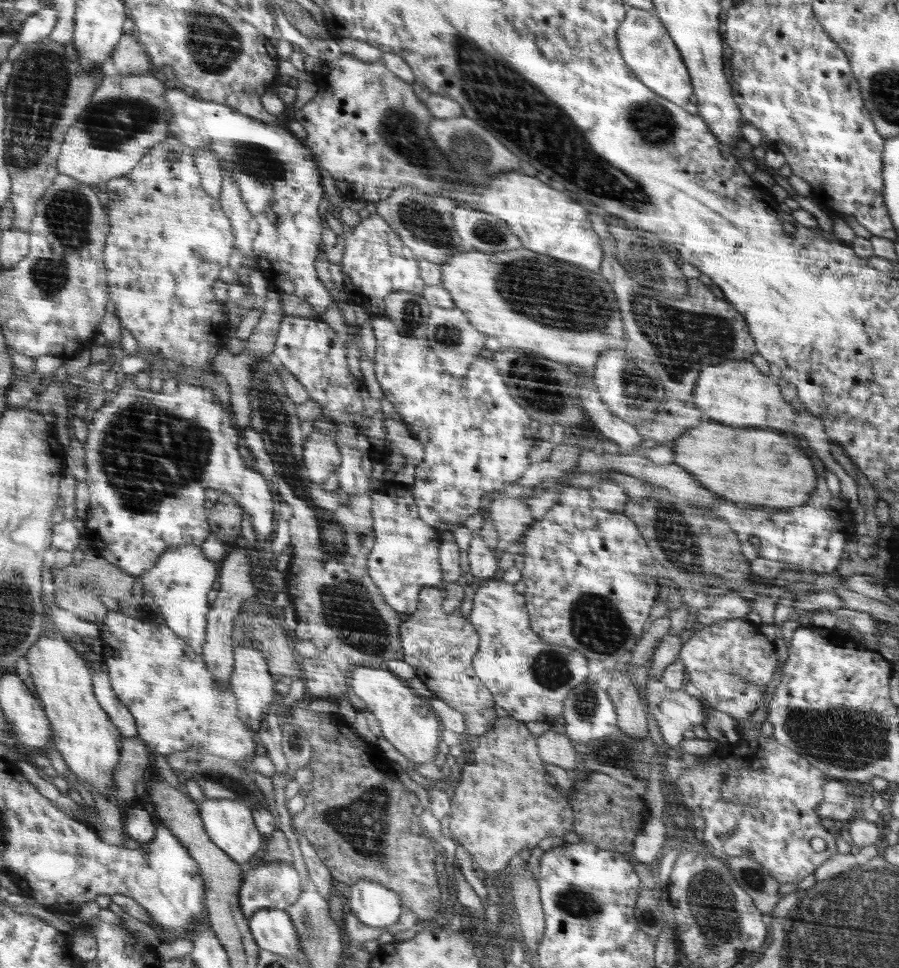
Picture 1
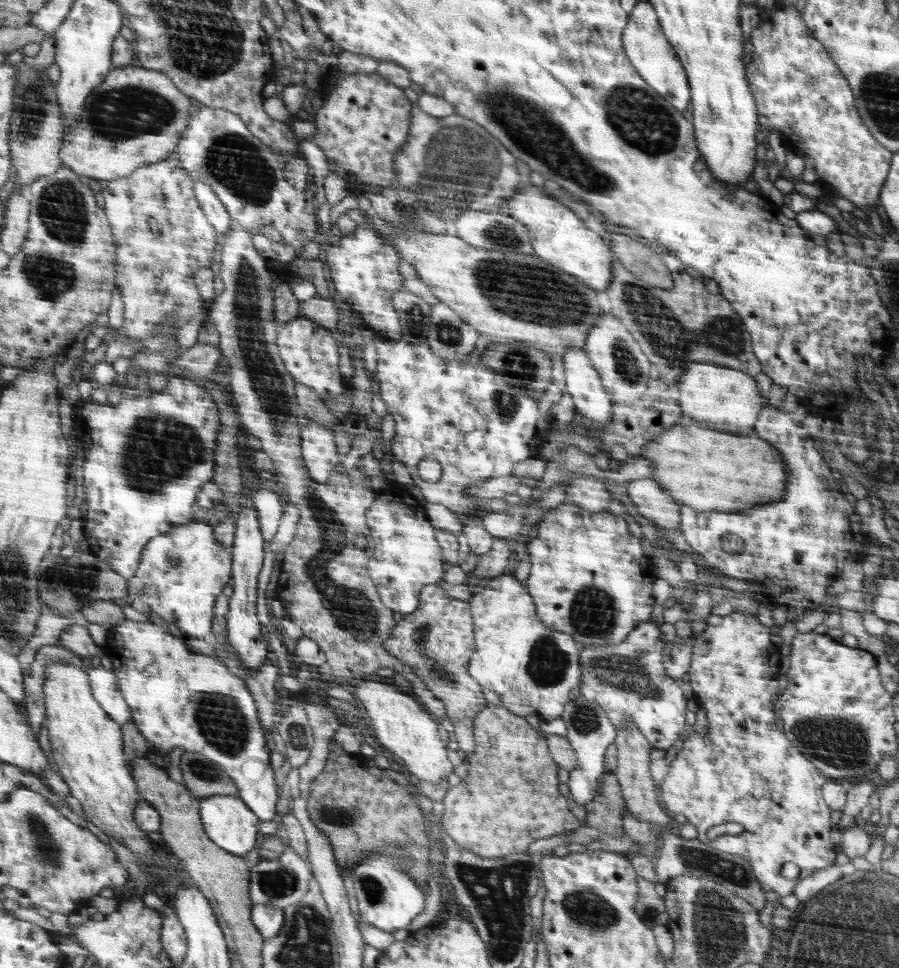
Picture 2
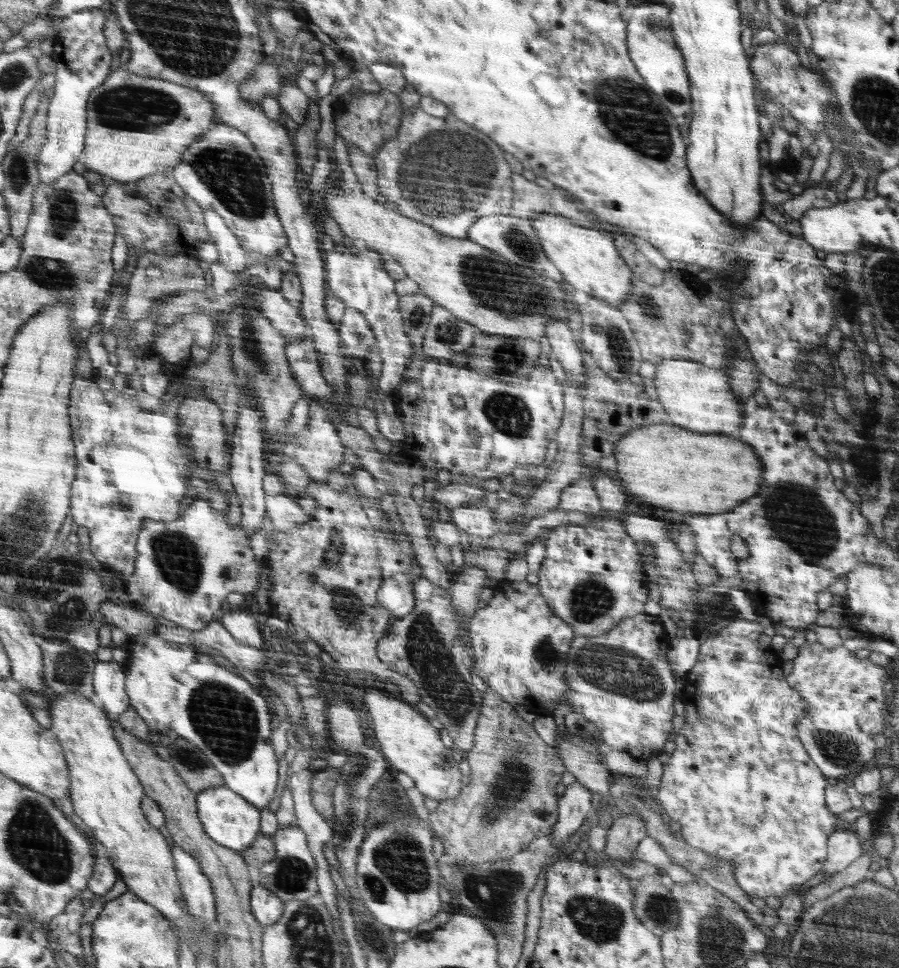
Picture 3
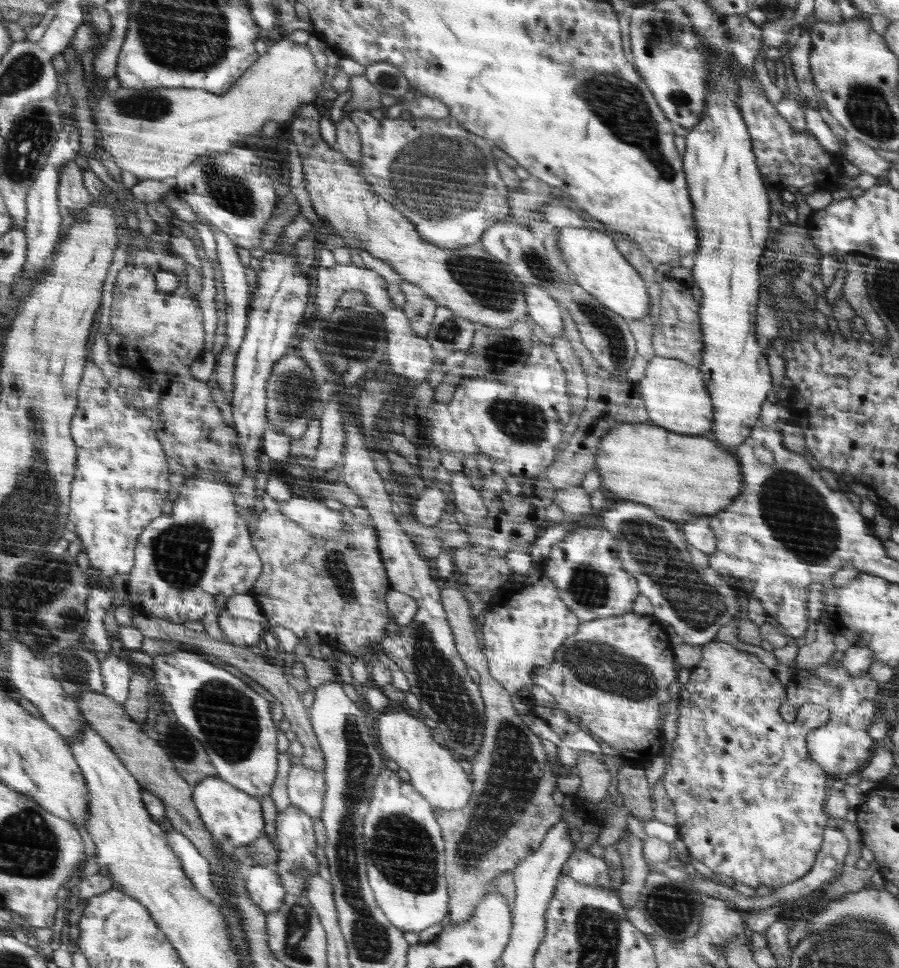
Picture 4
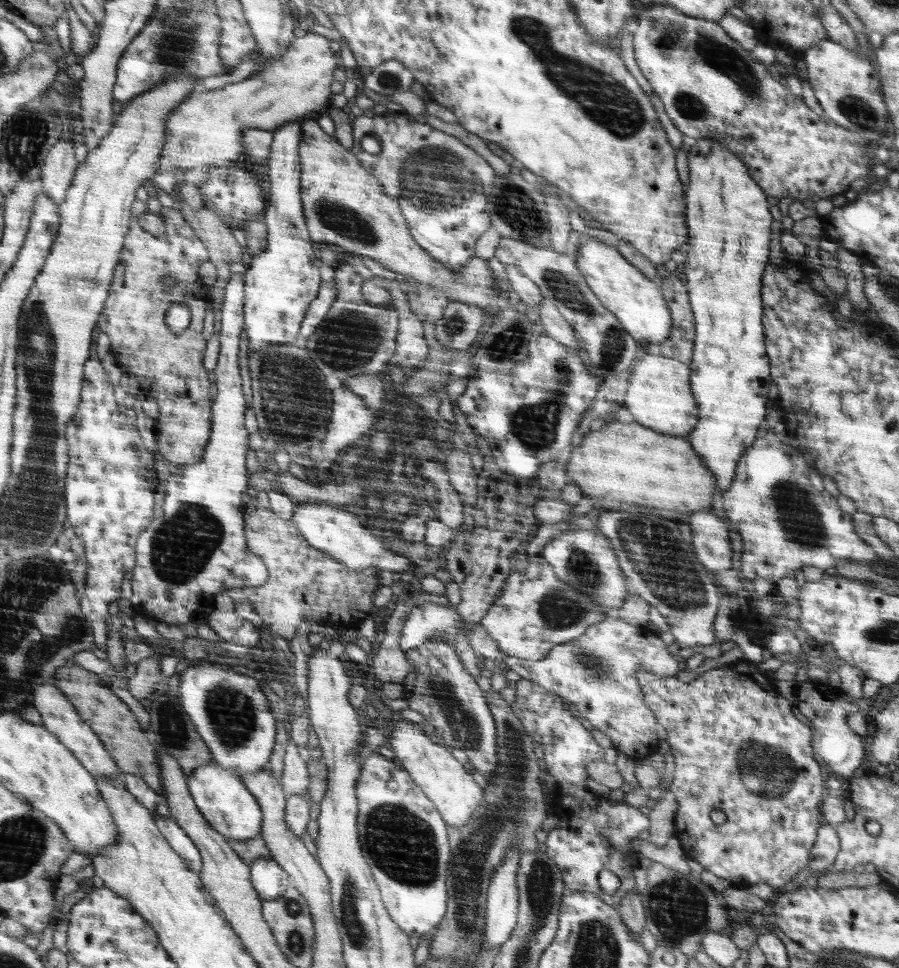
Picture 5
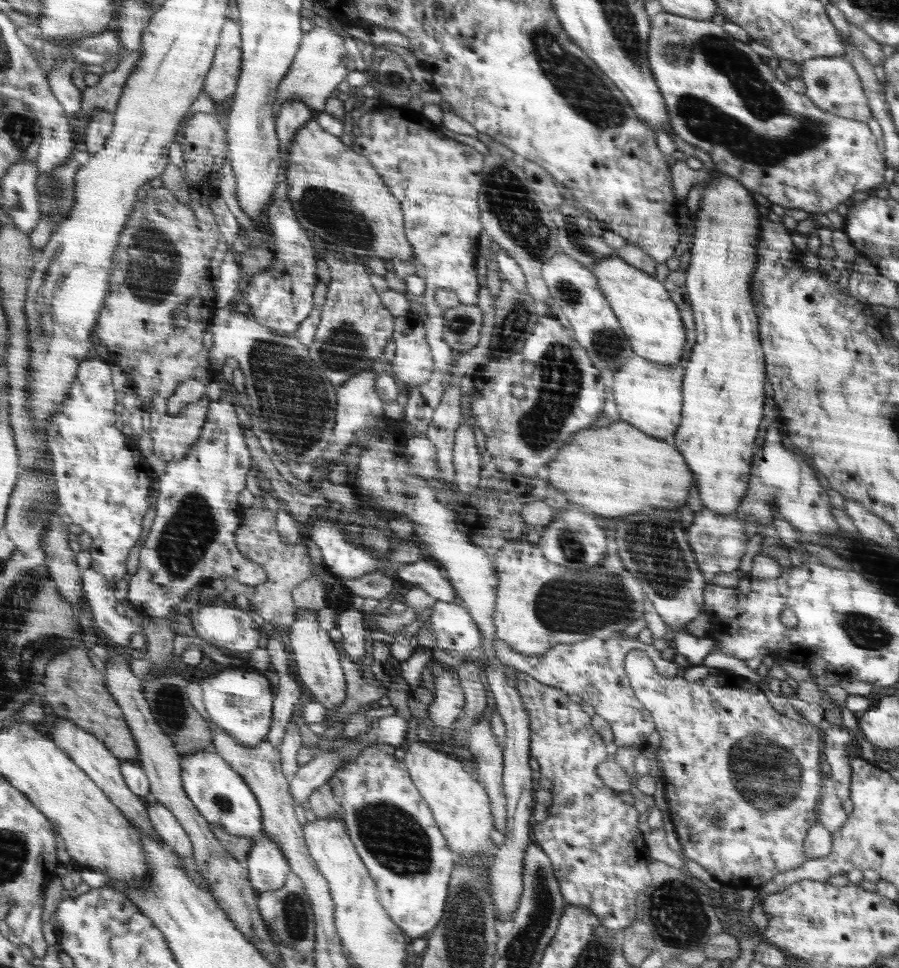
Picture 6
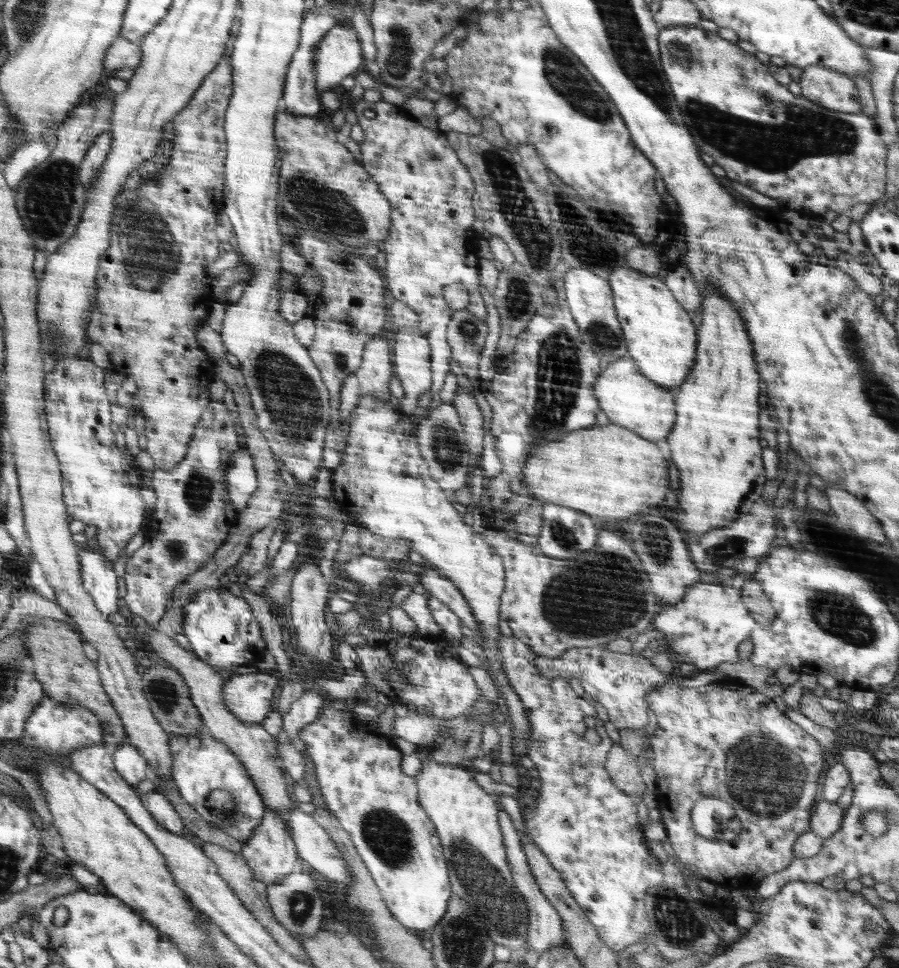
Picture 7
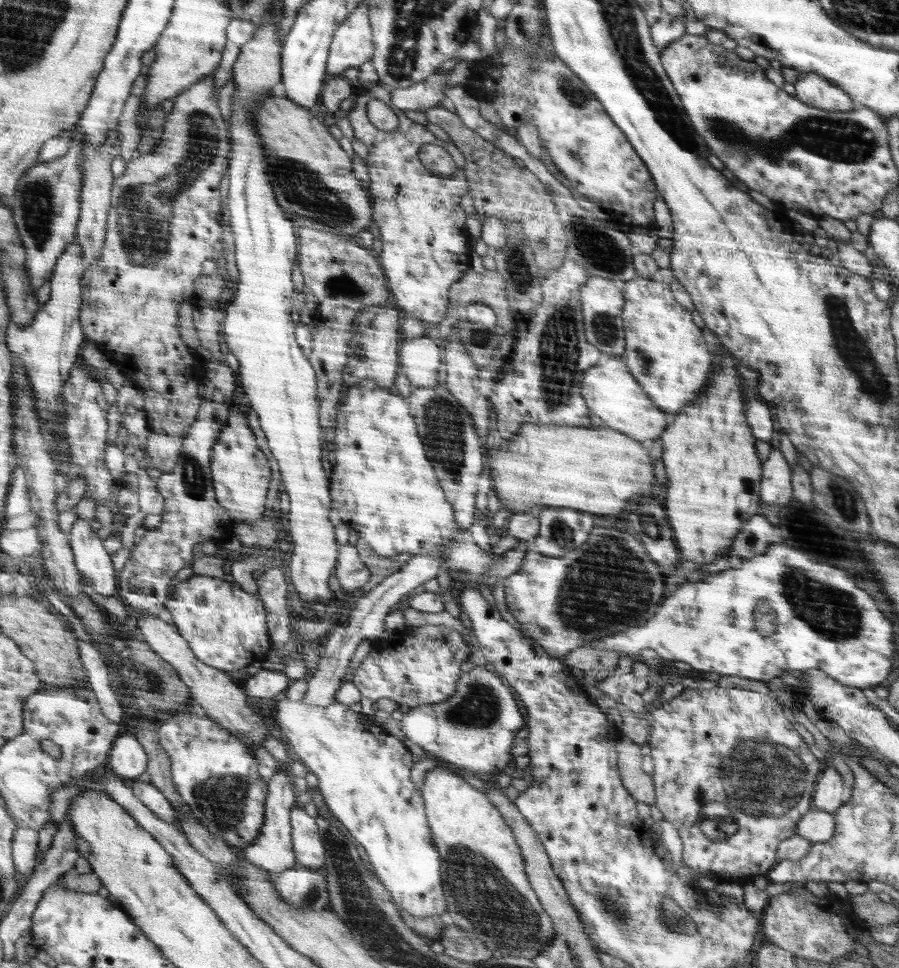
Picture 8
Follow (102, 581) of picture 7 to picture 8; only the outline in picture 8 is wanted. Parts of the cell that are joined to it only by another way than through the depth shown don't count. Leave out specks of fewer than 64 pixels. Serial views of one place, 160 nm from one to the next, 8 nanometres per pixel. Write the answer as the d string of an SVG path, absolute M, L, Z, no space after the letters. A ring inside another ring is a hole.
M78 517L70 534L76 565L85 574L84 581L92 590L102 596L114 596L118 593L116 572L110 554L96 533L91 522Z

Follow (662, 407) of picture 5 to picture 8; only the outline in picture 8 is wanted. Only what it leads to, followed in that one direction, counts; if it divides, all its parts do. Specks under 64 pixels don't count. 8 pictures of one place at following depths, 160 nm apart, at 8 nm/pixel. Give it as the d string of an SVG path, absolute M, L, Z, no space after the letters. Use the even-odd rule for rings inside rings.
M607 355L588 372L588 380L584 380L584 400L592 404L592 414L600 416L604 426L628 432L628 436L636 436L636 440L656 440L668 424L662 410L650 402L642 385L631 375L623 357Z

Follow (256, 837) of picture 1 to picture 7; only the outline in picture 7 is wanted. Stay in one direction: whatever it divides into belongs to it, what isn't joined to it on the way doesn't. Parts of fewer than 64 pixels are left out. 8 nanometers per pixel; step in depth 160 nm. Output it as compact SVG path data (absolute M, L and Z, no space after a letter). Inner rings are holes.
M194 733L185 737L171 736L173 753L172 776L180 796L192 809L210 824L239 841L247 841L262 824L266 806L256 788L255 781L247 773L242 761L221 740L206 734Z

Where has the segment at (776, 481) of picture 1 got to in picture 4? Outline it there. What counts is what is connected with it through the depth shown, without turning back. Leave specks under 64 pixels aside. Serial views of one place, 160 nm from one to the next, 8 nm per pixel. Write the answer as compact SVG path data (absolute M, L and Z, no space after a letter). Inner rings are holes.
M646 422L646 423L626 423L618 425L614 430L610 431L605 437L600 439L598 443L597 449L595 450L595 469L597 470L598 474L600 474L601 486L602 488L606 488L608 492L611 492L610 495L612 498L616 498L616 496L612 496L612 494L618 494L620 498L624 498L624 500L634 500L634 502L644 502L644 504L648 504L648 506L656 506L656 504L668 504L668 502L680 502L682 506L686 506L688 510L692 510L694 514L716 514L716 512L720 512L724 506L728 506L730 502L732 502L732 498L740 492L740 484L742 484L742 474L740 474L740 466L738 466L738 462L736 462L736 458L734 458L734 454L732 452L724 452L722 448L718 448L712 440L706 440L706 438L702 438L702 436L684 436L684 434L674 434L671 429L660 428L660 425L655 425L654 423Z

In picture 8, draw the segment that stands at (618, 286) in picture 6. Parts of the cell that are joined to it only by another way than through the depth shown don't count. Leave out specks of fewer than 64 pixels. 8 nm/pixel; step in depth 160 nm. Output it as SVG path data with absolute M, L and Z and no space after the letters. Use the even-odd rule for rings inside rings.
M636 276L622 288L626 302L623 320L626 322L626 352L622 356L631 375L640 380L644 391L664 412L676 414L692 402L708 384L712 358L702 338L702 330L692 322L690 311L684 308L670 291L670 285L657 278Z

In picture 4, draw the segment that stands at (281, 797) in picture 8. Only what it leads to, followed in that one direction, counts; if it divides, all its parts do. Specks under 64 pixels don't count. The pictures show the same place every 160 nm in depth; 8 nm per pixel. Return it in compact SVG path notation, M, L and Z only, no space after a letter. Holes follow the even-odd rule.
M251 866L245 869L247 891L264 914L278 910L285 897L285 888L274 867Z

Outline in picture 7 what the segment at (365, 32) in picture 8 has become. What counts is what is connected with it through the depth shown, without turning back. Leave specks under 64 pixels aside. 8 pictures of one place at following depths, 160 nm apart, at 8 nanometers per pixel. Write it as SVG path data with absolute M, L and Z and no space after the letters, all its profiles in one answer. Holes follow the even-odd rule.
M352 26L332 27L315 51L316 88L322 94L335 90L348 74L354 74L362 64L362 48Z

